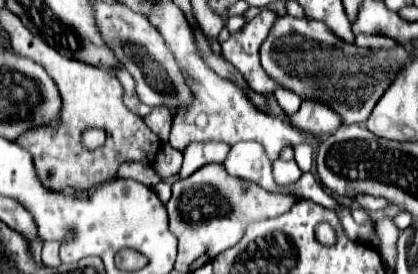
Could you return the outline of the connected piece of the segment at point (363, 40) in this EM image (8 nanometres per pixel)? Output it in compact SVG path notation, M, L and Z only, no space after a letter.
M357 35L355 37L355 45L359 47L371 47L375 51L379 49L391 49L395 47L395 39L389 39L389 37L377 37L377 35Z

